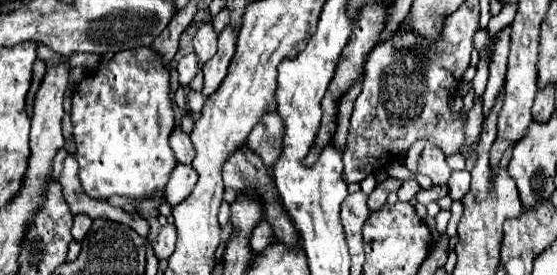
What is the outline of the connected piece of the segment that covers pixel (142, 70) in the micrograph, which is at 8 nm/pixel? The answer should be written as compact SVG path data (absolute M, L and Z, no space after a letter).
M138 48L114 54L108 62L102 62L78 84L72 96L72 126L76 140L78 178L90 198L100 200L114 194L138 198L162 190L168 182L170 170L176 166L176 158L168 146L168 138L174 130L170 70L162 64L160 56L152 48Z

